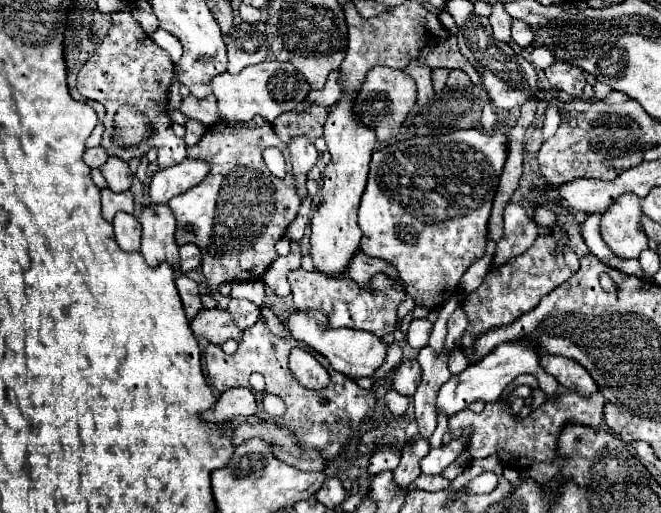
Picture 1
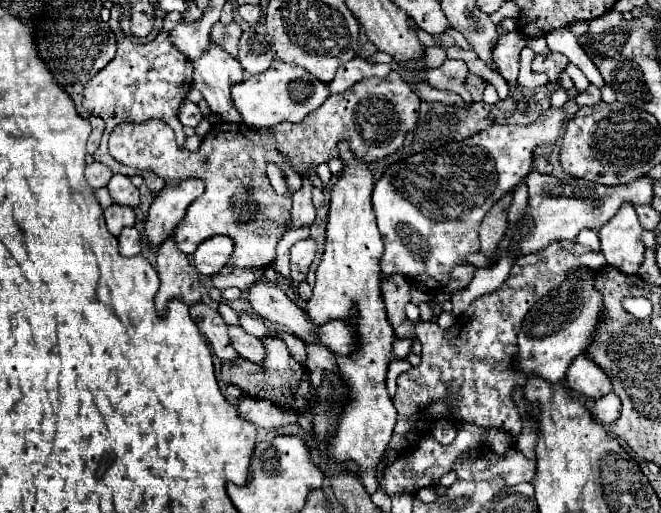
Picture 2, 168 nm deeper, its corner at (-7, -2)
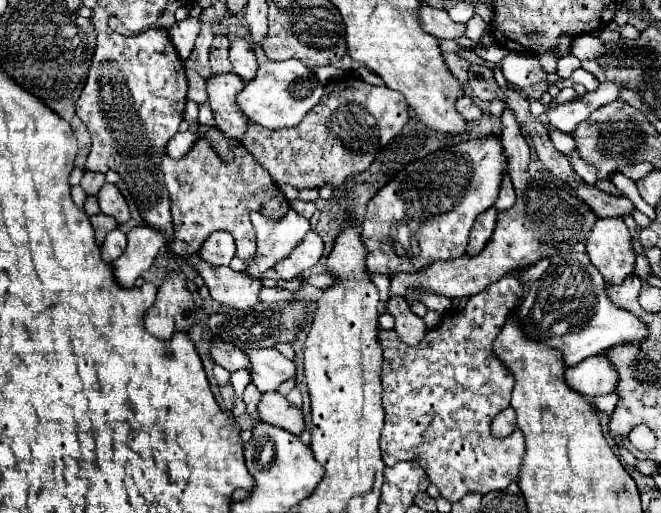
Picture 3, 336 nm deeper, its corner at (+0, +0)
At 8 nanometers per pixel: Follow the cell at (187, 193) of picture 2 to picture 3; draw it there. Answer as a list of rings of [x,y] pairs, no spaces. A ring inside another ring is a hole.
[[[147,224],[131,228],[127,234],[127,250],[111,264],[113,276],[121,288],[135,286],[135,280],[151,268],[157,252],[165,246],[167,236]]]

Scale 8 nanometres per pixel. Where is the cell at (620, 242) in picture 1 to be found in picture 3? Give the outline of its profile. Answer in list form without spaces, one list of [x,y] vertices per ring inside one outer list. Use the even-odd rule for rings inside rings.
[[[621,218],[597,220],[585,242],[587,256],[603,274],[605,282],[621,284],[635,268],[635,250],[629,230]]]

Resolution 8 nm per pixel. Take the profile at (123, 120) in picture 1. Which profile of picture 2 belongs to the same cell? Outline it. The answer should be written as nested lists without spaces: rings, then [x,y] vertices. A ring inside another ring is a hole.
[[[148,120],[148,122],[144,122],[144,124],[132,124],[132,122],[118,124],[118,126],[112,130],[112,134],[110,134],[110,140],[108,140],[108,150],[110,150],[110,154],[112,154],[118,162],[122,162],[122,164],[126,164],[126,166],[132,166],[132,168],[138,168],[138,170],[148,170],[148,168],[152,168],[152,170],[154,170],[158,176],[162,176],[168,184],[174,184],[174,182],[184,180],[184,178],[188,178],[188,176],[202,178],[202,180],[206,182],[206,192],[204,192],[200,198],[196,198],[196,200],[188,206],[186,216],[180,220],[180,224],[178,224],[178,228],[176,228],[176,232],[174,232],[174,238],[176,238],[178,246],[180,246],[180,250],[182,250],[184,254],[194,254],[194,250],[196,250],[196,246],[198,246],[200,242],[204,242],[204,240],[208,240],[208,238],[212,238],[212,236],[222,234],[222,236],[232,238],[232,240],[238,244],[238,268],[256,268],[256,270],[260,270],[260,268],[268,268],[268,266],[276,260],[276,244],[278,244],[278,240],[282,238],[282,234],[288,230],[288,216],[290,216],[290,208],[292,208],[290,194],[292,194],[292,192],[296,192],[296,190],[302,186],[300,176],[298,176],[298,174],[294,172],[294,168],[288,164],[288,158],[276,150],[276,146],[274,146],[274,144],[276,144],[276,142],[274,142],[272,130],[264,130],[264,128],[262,128],[262,130],[256,130],[256,128],[250,128],[250,126],[246,126],[246,124],[216,122],[216,124],[212,124],[210,132],[204,136],[204,140],[202,140],[200,148],[198,148],[196,152],[190,152],[190,150],[180,150],[180,148],[176,146],[174,132],[172,132],[172,128],[170,128],[168,124],[164,124],[162,120]],[[268,162],[276,162],[276,164],[280,164],[280,166],[282,166],[282,170],[284,170],[284,174],[286,174],[286,180],[288,180],[288,190],[290,190],[290,194],[288,194],[288,196],[278,196],[278,194],[274,192],[274,188],[270,186],[270,182],[268,182],[268,178],[266,178],[266,164],[268,164]],[[246,198],[250,198],[250,200],[246,200]],[[252,204],[256,204],[256,208],[254,208],[254,210],[250,210],[250,206],[252,206]],[[242,214],[248,214],[248,216],[246,216],[246,218],[242,218]]]

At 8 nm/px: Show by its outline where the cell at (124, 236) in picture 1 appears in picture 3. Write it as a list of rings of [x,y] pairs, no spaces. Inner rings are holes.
[[[117,228],[105,236],[105,242],[101,246],[101,258],[107,264],[111,264],[113,260],[117,260],[125,252],[125,246],[127,246],[127,236]]]

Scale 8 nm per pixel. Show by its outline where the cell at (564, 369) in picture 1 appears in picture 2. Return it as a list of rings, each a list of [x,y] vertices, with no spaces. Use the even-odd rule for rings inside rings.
[[[584,354],[576,360],[572,360],[572,364],[568,366],[566,382],[568,382],[570,390],[574,390],[582,396],[588,396],[588,398],[600,398],[600,396],[612,392],[612,384],[608,380],[608,376]]]

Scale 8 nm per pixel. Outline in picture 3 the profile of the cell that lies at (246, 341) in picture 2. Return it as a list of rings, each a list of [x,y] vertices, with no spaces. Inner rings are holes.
[[[257,348],[257,350],[245,350],[253,364],[253,384],[261,392],[277,390],[277,386],[285,380],[291,380],[297,376],[297,368],[291,360],[281,356],[275,348]]]

